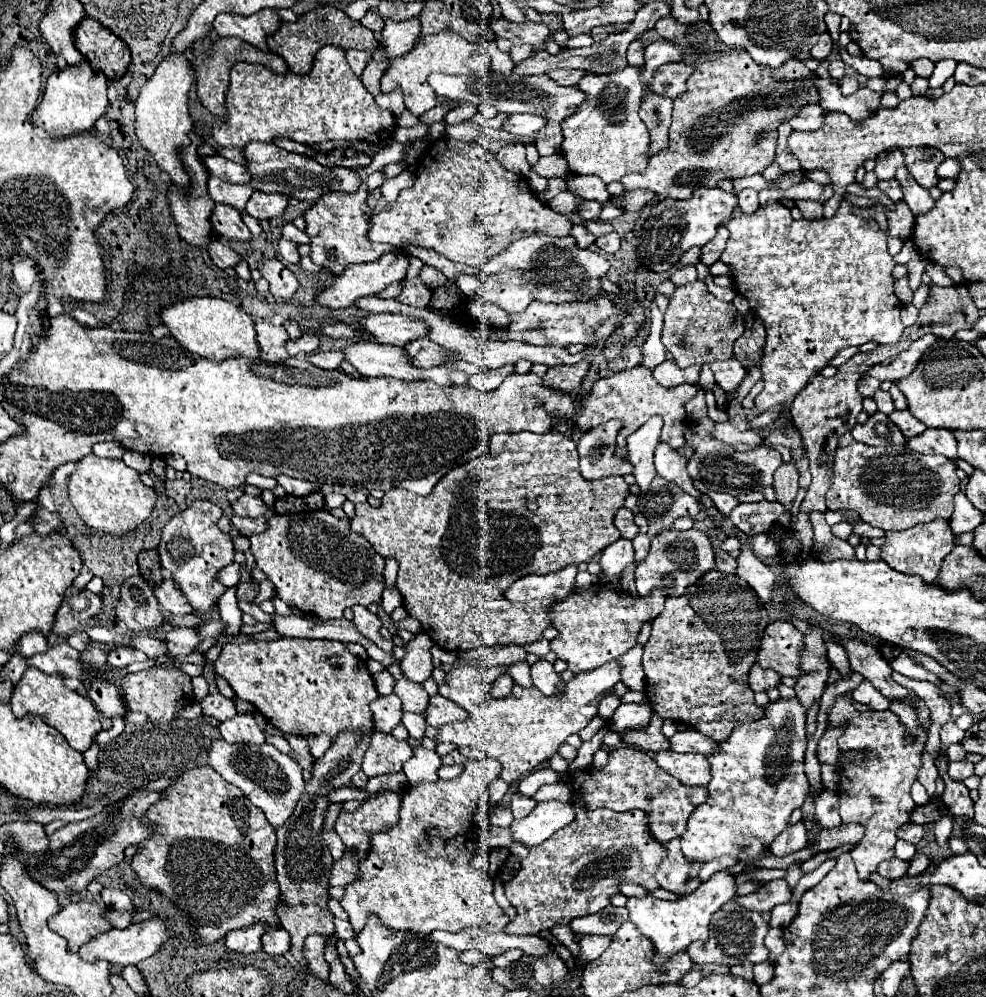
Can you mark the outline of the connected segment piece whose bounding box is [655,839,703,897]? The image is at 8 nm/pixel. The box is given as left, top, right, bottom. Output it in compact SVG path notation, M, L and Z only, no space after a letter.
M671 839L667 843L667 857L665 861L659 865L655 879L659 883L659 887L675 893L675 895L689 895L693 893L699 885L699 869L703 865L691 865L683 853L681 853L681 845L679 839Z

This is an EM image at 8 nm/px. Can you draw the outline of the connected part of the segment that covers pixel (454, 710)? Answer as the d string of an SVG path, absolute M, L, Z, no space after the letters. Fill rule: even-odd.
M433 695L429 699L429 707L423 713L423 719L427 721L427 725L433 725L433 727L441 727L453 721L463 721L465 717L467 717L465 709L461 709L459 705L455 705L453 701L441 695Z

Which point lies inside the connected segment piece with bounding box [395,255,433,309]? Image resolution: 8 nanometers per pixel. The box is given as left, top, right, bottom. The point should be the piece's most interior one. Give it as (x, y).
(413, 292)

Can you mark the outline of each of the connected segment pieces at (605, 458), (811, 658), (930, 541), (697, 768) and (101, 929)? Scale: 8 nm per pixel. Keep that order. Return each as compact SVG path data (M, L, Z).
M613 419L581 435L577 441L577 451L581 457L579 469L585 479L603 479L631 473L631 461L615 455L615 437L621 427L621 421Z
M811 625L811 631L803 635L803 643L805 647L799 665L799 669L803 669L803 677L797 679L795 691L799 701L809 707L815 699L821 697L831 671L831 663L827 659L827 645L819 625Z
M933 519L931 523L915 525L901 533L887 531L885 543L881 547L881 559L895 571L905 575L919 575L925 583L935 583L943 559L953 551L953 531L947 519Z
M663 751L653 755L653 761L683 785L707 785L711 781L711 767L705 755Z
M77 901L51 917L49 925L57 925L57 933L69 941L69 949L75 953L83 943L111 929L105 913L107 907L97 901Z

